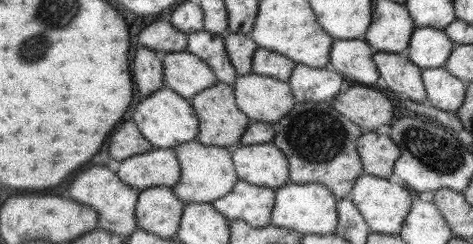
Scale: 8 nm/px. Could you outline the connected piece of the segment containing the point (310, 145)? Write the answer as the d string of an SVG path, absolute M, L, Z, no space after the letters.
M326 102L294 103L276 124L274 146L288 159L288 176L296 184L309 182L324 185L336 200L348 197L358 176L363 173L356 140L362 129L336 112Z

